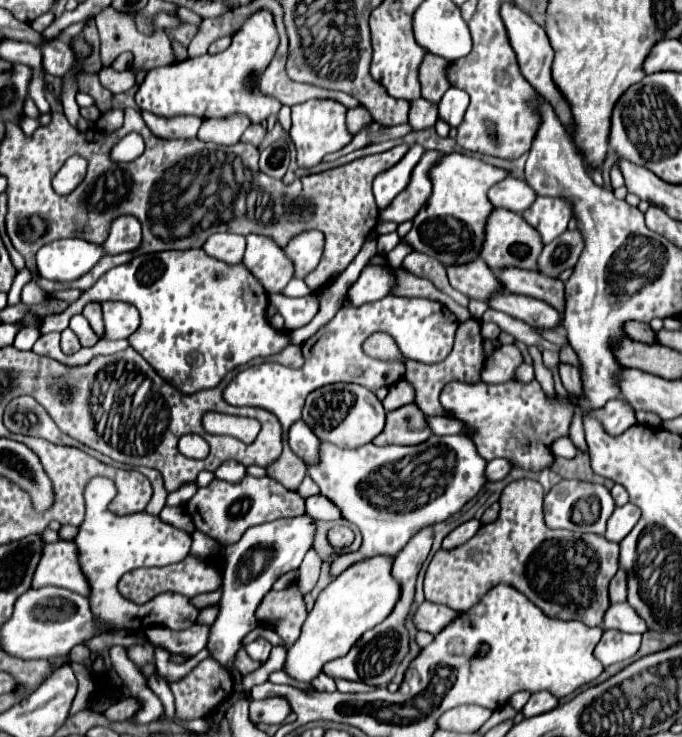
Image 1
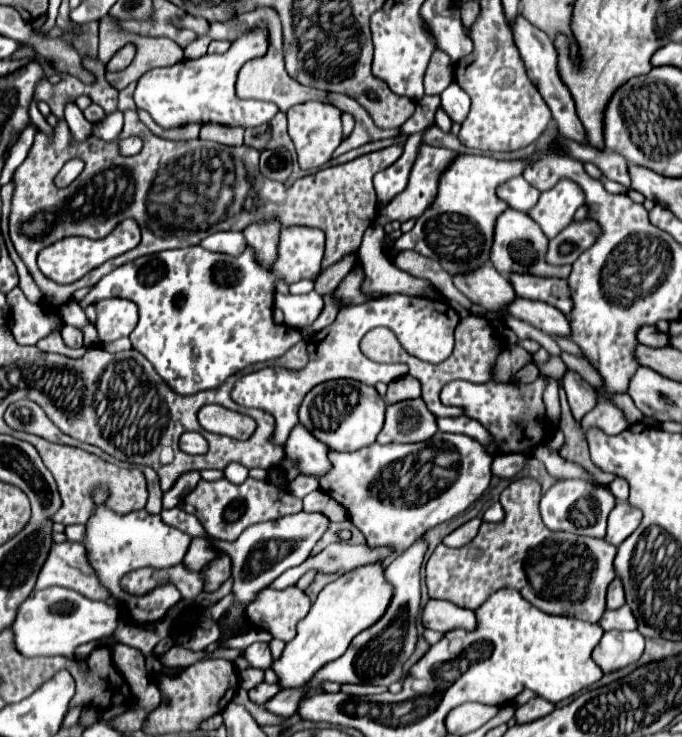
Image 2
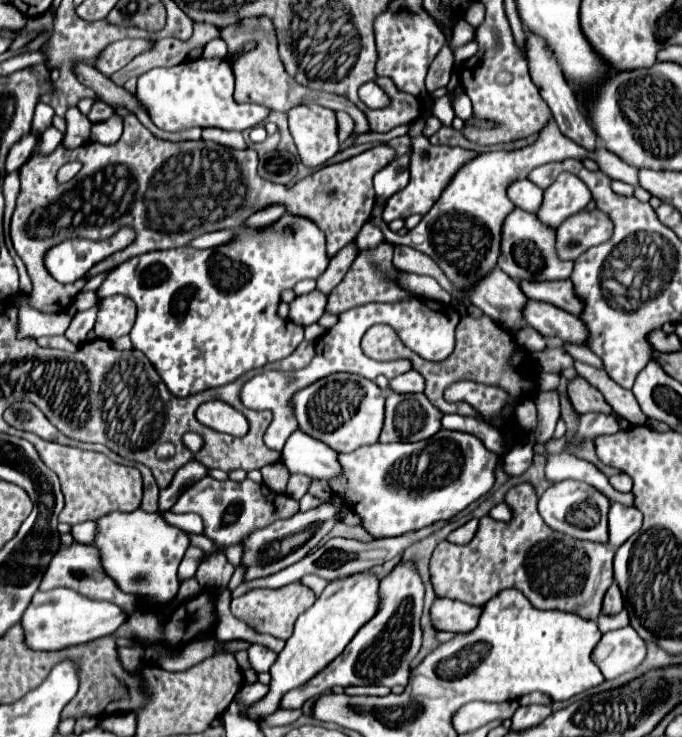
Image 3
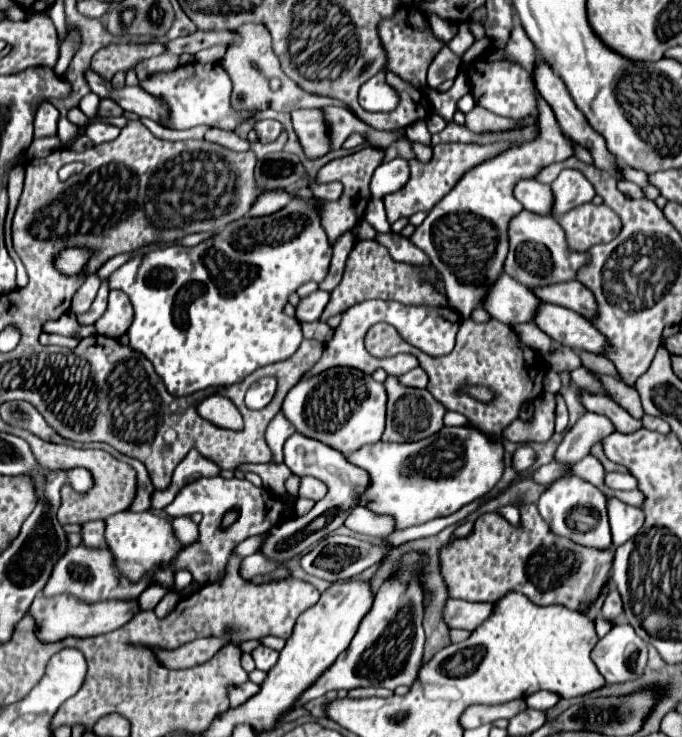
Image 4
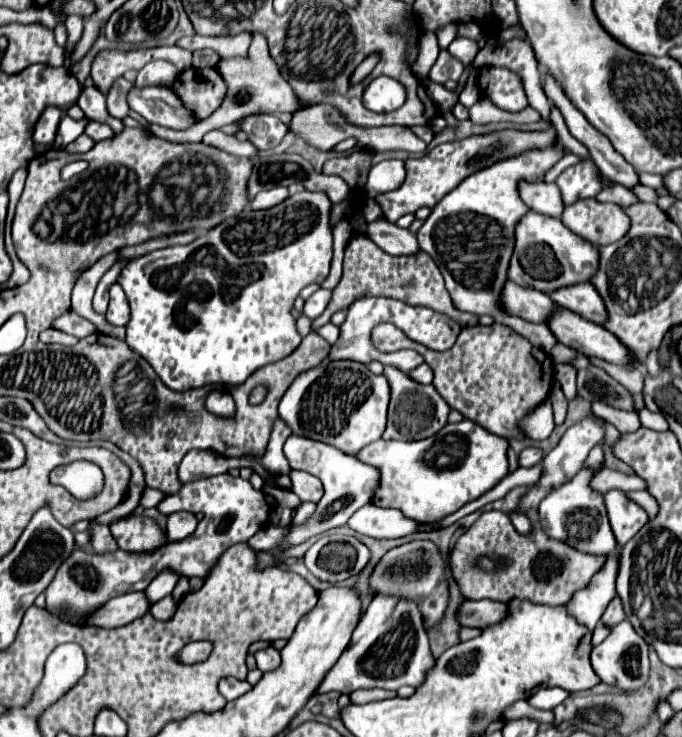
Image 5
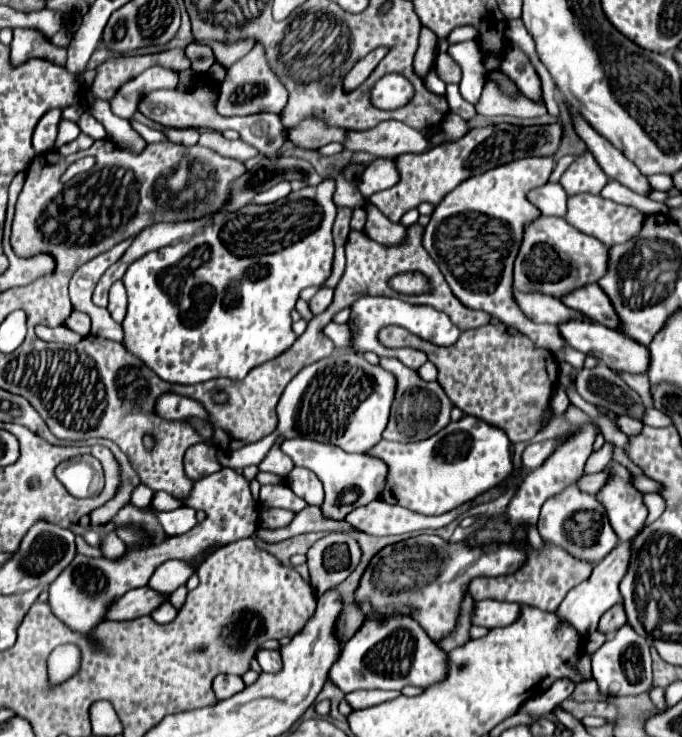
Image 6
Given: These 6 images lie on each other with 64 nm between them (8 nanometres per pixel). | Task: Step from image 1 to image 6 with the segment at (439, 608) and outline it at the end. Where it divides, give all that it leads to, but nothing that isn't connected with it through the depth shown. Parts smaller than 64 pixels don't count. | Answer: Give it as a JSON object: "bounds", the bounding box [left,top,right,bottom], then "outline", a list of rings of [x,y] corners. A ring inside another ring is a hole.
{"bounds":[474,600,520,628],"outline":[[[480,600],[474,608],[474,624],[486,628],[500,628],[514,624],[520,618],[520,604],[510,602],[496,602],[496,600]]]}

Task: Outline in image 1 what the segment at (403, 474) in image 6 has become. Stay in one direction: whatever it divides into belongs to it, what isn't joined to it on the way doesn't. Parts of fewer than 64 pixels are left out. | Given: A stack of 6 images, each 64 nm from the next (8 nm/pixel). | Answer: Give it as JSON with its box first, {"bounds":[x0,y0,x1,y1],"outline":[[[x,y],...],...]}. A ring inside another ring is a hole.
{"bounds":[308,436,486,576],"outline":[[[430,436],[416,446],[374,446],[364,444],[354,450],[338,448],[330,442],[320,446],[320,464],[308,468],[320,494],[330,498],[342,516],[356,524],[364,542],[356,554],[348,554],[330,568],[334,576],[358,560],[378,554],[394,556],[420,532],[420,528],[444,522],[460,512],[486,484],[486,460],[476,452],[472,440],[458,436]]]}

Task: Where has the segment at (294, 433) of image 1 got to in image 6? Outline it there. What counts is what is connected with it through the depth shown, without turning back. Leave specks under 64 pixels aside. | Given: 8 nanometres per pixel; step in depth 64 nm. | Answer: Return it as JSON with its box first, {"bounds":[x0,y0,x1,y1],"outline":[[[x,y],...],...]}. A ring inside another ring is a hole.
{"bounds":[280,438,388,520],"outline":[[[292,438],[292,440],[284,440],[280,444],[280,450],[292,458],[294,466],[304,466],[304,468],[312,470],[322,480],[324,492],[326,492],[322,512],[334,520],[342,520],[350,510],[376,500],[388,480],[388,468],[384,464],[384,460],[380,460],[376,456],[368,456],[368,454],[348,454],[342,448],[336,448],[334,444],[314,442],[308,438]],[[350,488],[358,488],[360,496],[354,504],[344,504],[340,500],[340,494]]]}

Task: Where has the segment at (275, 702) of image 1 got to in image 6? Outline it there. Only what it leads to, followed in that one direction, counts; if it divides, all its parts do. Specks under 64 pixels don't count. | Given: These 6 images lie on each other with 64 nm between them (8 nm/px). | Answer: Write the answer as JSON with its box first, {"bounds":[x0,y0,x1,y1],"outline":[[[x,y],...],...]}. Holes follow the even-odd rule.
{"bounds":[328,616,448,692],"outline":[[[394,616],[388,620],[368,618],[354,638],[346,642],[328,678],[344,692],[354,690],[402,690],[404,686],[430,688],[438,680],[446,680],[448,654],[424,632],[410,616]]]}

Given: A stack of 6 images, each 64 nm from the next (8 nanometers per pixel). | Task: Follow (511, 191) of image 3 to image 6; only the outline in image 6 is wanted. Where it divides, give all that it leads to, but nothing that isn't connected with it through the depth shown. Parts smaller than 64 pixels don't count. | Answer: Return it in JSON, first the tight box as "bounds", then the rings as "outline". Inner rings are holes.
{"bounds":[528,182,568,216],"outline":[[[548,182],[540,188],[534,188],[532,192],[528,192],[528,200],[538,206],[544,216],[566,216],[568,212],[568,194],[564,192],[564,188],[560,188],[560,184]]]}

